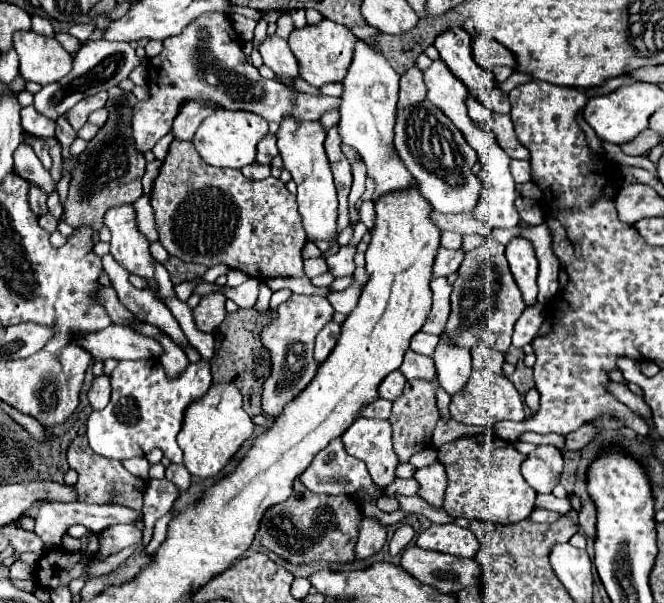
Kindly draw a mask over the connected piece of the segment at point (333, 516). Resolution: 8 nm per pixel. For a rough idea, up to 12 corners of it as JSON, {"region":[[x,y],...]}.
{"region":[[293,494],[265,512],[261,544],[291,564],[351,562],[361,510]]}

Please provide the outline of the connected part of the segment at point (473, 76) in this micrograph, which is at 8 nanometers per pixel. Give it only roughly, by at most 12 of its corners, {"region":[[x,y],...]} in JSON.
{"region":[[451,28],[435,40],[439,58],[483,102],[495,76],[471,56],[471,38]]}

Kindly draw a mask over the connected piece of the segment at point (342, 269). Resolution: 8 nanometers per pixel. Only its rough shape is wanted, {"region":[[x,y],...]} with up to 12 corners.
{"region":[[355,248],[327,258],[333,278],[351,276],[355,270]]}

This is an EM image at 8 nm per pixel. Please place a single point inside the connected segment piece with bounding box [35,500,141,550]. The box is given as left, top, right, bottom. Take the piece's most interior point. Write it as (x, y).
(54, 519)

